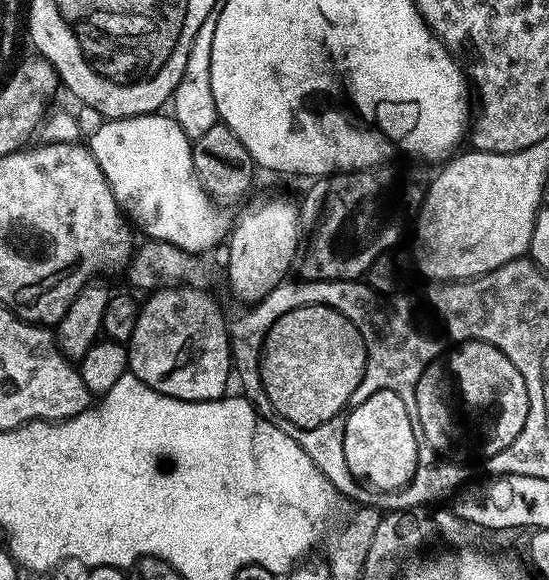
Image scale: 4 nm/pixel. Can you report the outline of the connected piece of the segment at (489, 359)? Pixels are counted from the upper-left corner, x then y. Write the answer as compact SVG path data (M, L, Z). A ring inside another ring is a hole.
M470 340L466 343L457 344L446 354L439 356L426 367L414 390L414 402L412 407L423 442L425 444L427 442L438 454L442 455L441 458L457 459L456 457L470 457L476 455L478 457L490 459L493 458L496 453L506 449L508 445L519 436L520 431L524 427L524 422L526 422L528 417L528 389L527 385L524 383L524 377L520 374L520 369L517 369L516 365L513 365L512 361L504 356L504 353L500 352L500 349L496 349L495 346L492 346L491 343L488 342Z

